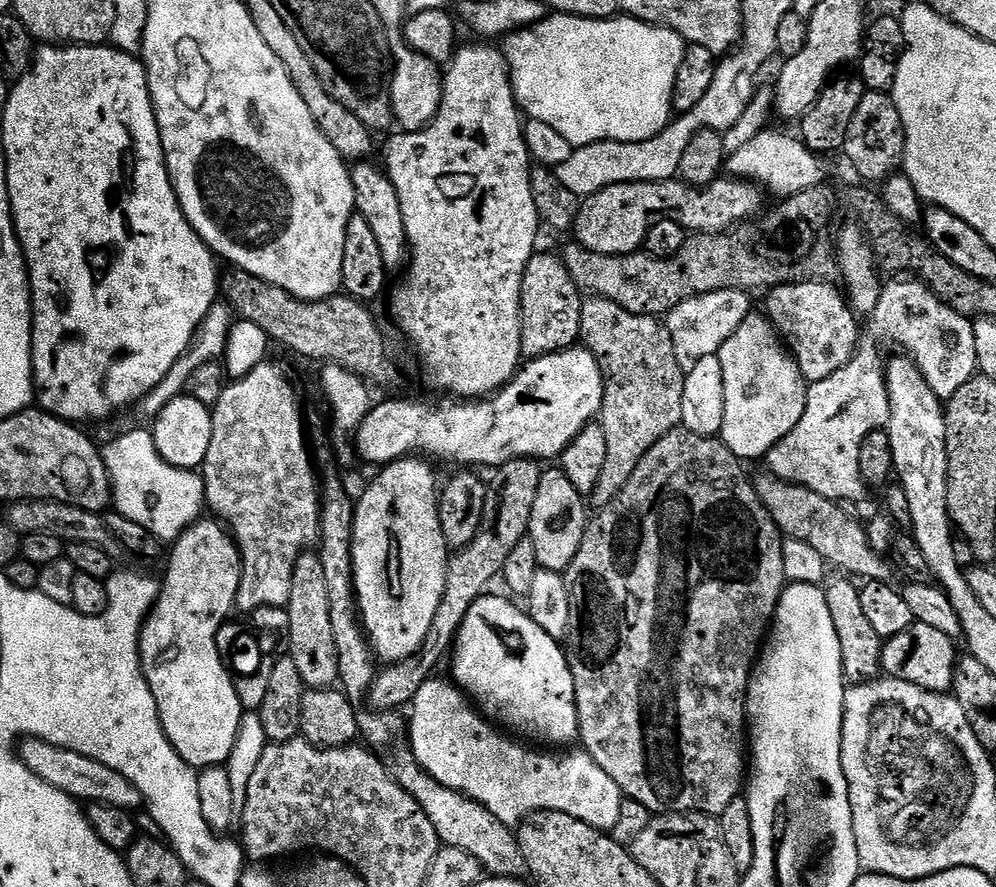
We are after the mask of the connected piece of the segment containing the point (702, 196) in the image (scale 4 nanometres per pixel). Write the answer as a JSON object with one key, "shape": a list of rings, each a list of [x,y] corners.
{"shape":[[[679,178],[671,180],[655,180],[654,182],[622,182],[614,186],[606,186],[594,194],[583,197],[578,210],[578,218],[574,225],[575,243],[603,256],[631,256],[639,253],[644,247],[646,234],[650,234],[650,226],[656,222],[678,222],[678,226],[688,229],[692,234],[718,234],[730,232],[733,228],[757,219],[765,211],[765,193],[749,180],[721,178],[713,184],[700,187],[689,186]]]}

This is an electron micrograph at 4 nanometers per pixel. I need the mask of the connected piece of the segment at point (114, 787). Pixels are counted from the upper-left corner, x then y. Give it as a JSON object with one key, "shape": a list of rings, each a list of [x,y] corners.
{"shape":[[[24,738],[19,741],[18,755],[31,772],[42,778],[42,782],[54,786],[54,790],[62,790],[62,794],[71,796],[77,802],[85,805],[105,804],[127,812],[141,807],[140,791],[138,786],[134,786],[134,782],[130,782],[130,778],[122,778],[118,770],[110,770],[110,766],[102,766],[102,762],[86,754],[78,754],[74,748],[63,748],[45,740]]]}

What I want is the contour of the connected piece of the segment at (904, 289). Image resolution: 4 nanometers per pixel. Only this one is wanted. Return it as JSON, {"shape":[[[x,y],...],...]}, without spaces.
{"shape":[[[919,278],[889,280],[892,281],[889,284],[887,281],[881,287],[878,306],[867,317],[866,334],[861,335],[860,342],[856,346],[856,353],[852,355],[850,362],[846,362],[842,370],[830,374],[830,378],[817,380],[809,387],[806,410],[802,410],[802,419],[799,420],[798,426],[794,426],[794,430],[790,430],[790,434],[786,434],[782,442],[775,444],[766,457],[767,471],[771,475],[777,476],[779,480],[814,490],[828,500],[837,502],[864,500],[860,494],[860,488],[856,488],[856,464],[858,463],[856,448],[862,442],[862,438],[866,438],[866,434],[879,429],[882,422],[887,422],[890,418],[888,387],[884,381],[886,356],[880,353],[880,348],[876,344],[901,344],[905,348],[901,349],[918,366],[922,378],[942,402],[947,402],[955,392],[962,390],[962,386],[966,386],[966,382],[970,382],[978,372],[973,321],[942,303]]]}

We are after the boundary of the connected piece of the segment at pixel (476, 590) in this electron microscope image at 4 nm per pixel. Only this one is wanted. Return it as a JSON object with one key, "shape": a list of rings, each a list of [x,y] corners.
{"shape":[[[511,460],[495,469],[493,476],[496,477],[492,484],[490,480],[487,485],[488,493],[474,542],[459,549],[448,561],[446,590],[442,594],[442,602],[438,602],[438,610],[434,614],[434,622],[430,622],[424,645],[415,658],[388,664],[385,672],[383,669],[379,673],[378,681],[372,682],[364,699],[371,711],[396,712],[403,704],[404,707],[411,705],[414,694],[418,694],[420,687],[433,679],[435,672],[432,671],[439,666],[443,656],[445,659],[451,653],[462,622],[466,614],[470,614],[470,606],[474,606],[479,596],[485,595],[487,588],[484,587],[503,573],[506,558],[514,551],[514,546],[526,539],[541,471],[541,465],[534,460]]]}

